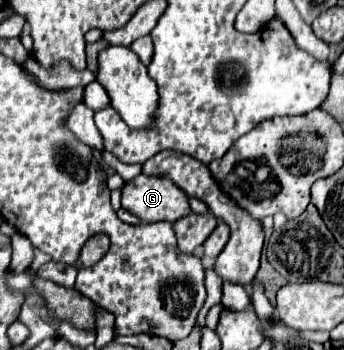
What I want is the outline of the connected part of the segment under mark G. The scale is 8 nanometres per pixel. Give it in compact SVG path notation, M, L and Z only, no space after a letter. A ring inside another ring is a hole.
M145 174L123 186L121 204L143 222L175 222L191 212L187 194L169 178Z

